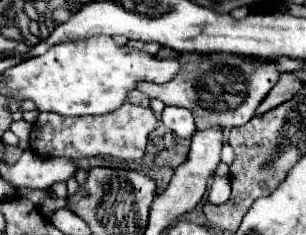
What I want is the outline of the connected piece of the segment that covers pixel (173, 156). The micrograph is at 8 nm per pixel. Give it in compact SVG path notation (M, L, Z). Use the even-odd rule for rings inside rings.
M174 144L174 146L164 148L162 152L158 152L158 154L154 156L154 164L160 166L160 168L164 168L164 166L168 166L168 168L178 168L186 158L188 158L188 146Z

